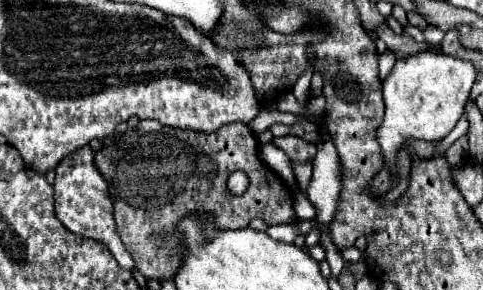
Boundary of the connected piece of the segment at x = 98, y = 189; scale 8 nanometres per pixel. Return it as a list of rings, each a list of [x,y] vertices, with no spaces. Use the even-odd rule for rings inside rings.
[[[90,145],[66,155],[58,163],[56,179],[54,179],[54,201],[56,201],[56,217],[72,233],[86,237],[86,239],[94,239],[98,243],[104,243],[126,271],[136,269],[132,257],[124,249],[122,239],[118,235],[112,201],[110,201],[110,193],[108,193],[108,183],[104,181],[104,177],[100,175],[100,171],[94,163],[94,151],[90,149]]]

